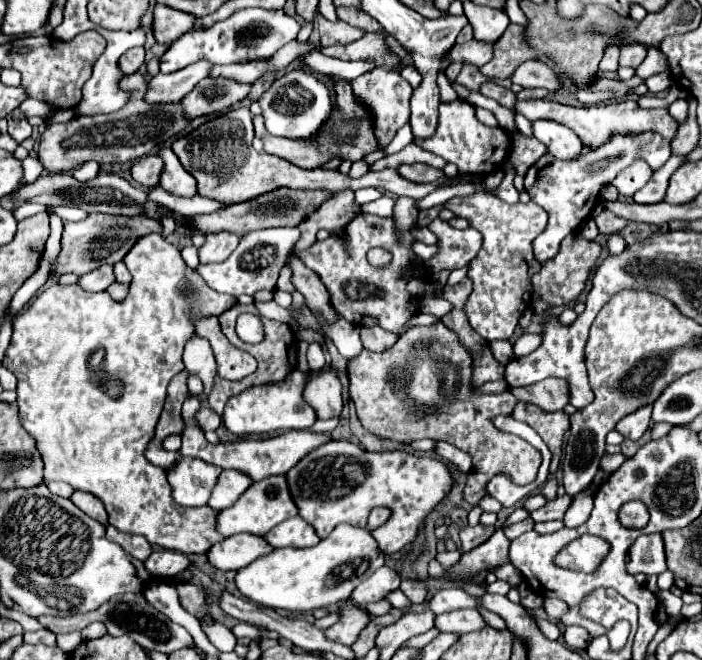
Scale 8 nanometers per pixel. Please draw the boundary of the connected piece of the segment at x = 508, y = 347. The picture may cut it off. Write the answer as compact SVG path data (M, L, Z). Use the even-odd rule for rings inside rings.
M493 341L491 351L497 361L511 361L513 359L513 345L509 341Z

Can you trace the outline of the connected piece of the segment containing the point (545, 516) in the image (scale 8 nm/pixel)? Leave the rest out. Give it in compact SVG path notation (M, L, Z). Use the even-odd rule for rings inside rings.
M569 495L557 497L555 501L549 501L549 503L545 503L541 509L533 511L531 517L533 517L533 521L553 521L553 519L563 519L563 515L565 515L565 511L569 509L571 501L573 501L573 497L569 497Z

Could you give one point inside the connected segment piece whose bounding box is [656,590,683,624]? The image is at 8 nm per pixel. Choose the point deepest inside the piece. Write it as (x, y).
(673, 604)

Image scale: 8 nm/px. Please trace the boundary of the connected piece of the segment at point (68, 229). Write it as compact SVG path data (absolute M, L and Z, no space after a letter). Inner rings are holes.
M91 213L87 219L79 221L79 223L65 223L65 231L63 231L63 239L61 239L63 249L55 261L53 273L85 275L105 263L113 265L113 263L121 261L141 237L145 237L149 233L161 233L161 231L163 231L161 221L151 219L147 215L113 217L113 215L103 215L103 213Z

